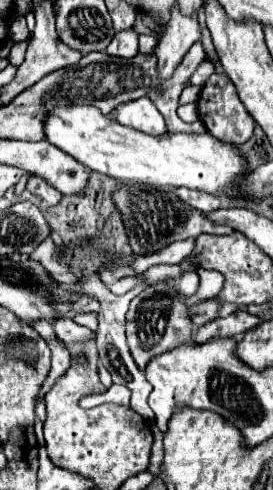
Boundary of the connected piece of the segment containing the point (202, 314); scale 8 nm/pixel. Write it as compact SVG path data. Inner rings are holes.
M208 299L208 301L202 301L202 303L194 305L194 307L190 307L192 325L196 325L196 327L202 327L204 323L212 321L212 319L216 317L216 311L218 311L218 307L220 307L220 303L218 303L218 301L212 301L212 299Z

